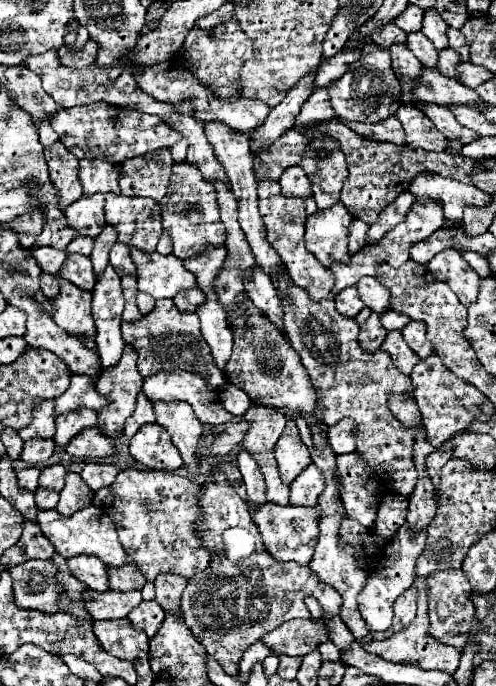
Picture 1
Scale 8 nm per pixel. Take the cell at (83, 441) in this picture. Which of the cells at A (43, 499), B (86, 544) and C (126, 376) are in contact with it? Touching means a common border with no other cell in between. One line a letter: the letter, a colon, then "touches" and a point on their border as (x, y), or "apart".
A: apart
B: apart
C: touches (102, 433)

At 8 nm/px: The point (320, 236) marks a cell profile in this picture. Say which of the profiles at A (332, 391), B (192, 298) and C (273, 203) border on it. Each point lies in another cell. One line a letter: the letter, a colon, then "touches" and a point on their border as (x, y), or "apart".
A: apart
B: apart
C: touches (307, 248)

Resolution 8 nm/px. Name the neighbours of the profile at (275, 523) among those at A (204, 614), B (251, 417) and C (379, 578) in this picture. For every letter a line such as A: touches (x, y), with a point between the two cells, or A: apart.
A: touches (265, 546)
B: touches (278, 503)
C: apart

